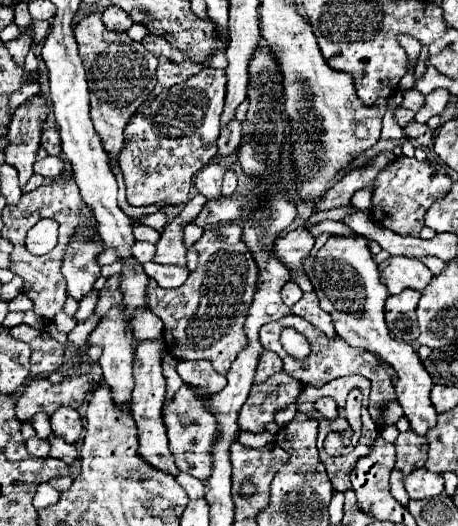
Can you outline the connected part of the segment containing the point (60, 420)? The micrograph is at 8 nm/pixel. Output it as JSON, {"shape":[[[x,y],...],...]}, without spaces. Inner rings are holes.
{"shape":[[[61,406],[51,416],[51,428],[53,428],[53,434],[63,436],[67,442],[77,442],[83,432],[83,418],[75,408]]]}

